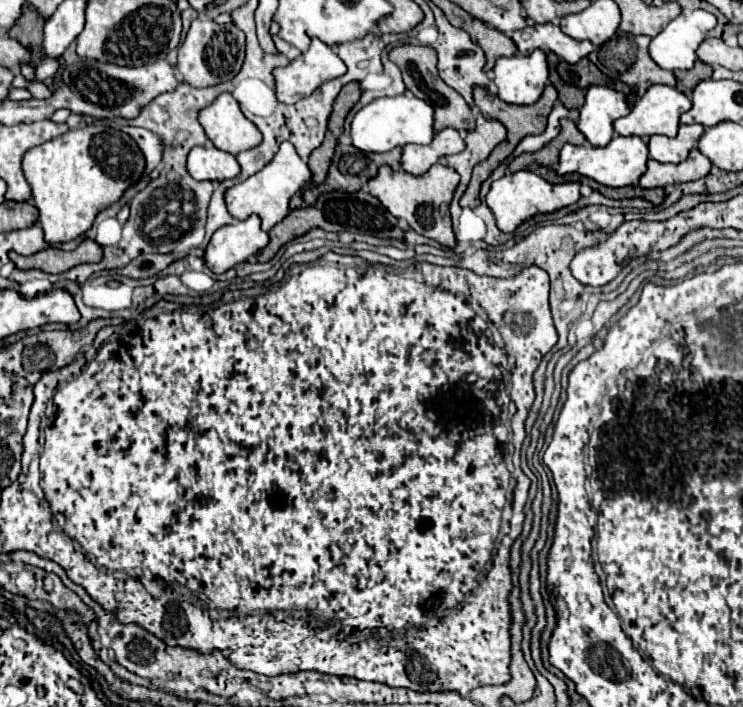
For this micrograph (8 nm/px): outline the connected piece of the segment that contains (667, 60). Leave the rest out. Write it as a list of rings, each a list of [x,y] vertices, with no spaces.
[[[704,9],[680,13],[652,39],[650,57],[666,71],[692,69],[698,45],[714,27],[716,17]]]

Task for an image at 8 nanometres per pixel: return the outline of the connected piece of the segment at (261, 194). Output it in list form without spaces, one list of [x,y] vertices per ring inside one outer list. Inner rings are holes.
[[[284,141],[278,153],[274,155],[274,159],[264,169],[260,169],[246,181],[226,191],[226,207],[230,215],[236,219],[248,219],[252,213],[258,215],[262,219],[262,231],[270,231],[274,225],[278,225],[282,219],[288,217],[292,195],[298,191],[304,191],[308,185],[312,185],[312,171],[300,159],[294,145]]]

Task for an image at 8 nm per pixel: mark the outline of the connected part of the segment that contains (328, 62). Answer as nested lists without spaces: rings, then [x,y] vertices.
[[[312,39],[312,45],[296,61],[274,71],[276,95],[282,103],[296,103],[312,95],[320,85],[330,79],[342,77],[346,65],[342,59],[320,39]]]

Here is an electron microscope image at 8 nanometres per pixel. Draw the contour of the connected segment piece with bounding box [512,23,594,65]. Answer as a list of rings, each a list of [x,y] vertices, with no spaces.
[[[544,23],[544,25],[528,25],[512,35],[512,41],[518,47],[520,55],[530,55],[534,49],[552,51],[566,63],[578,63],[580,59],[588,57],[594,49],[588,41],[576,41],[560,31],[558,25]]]

